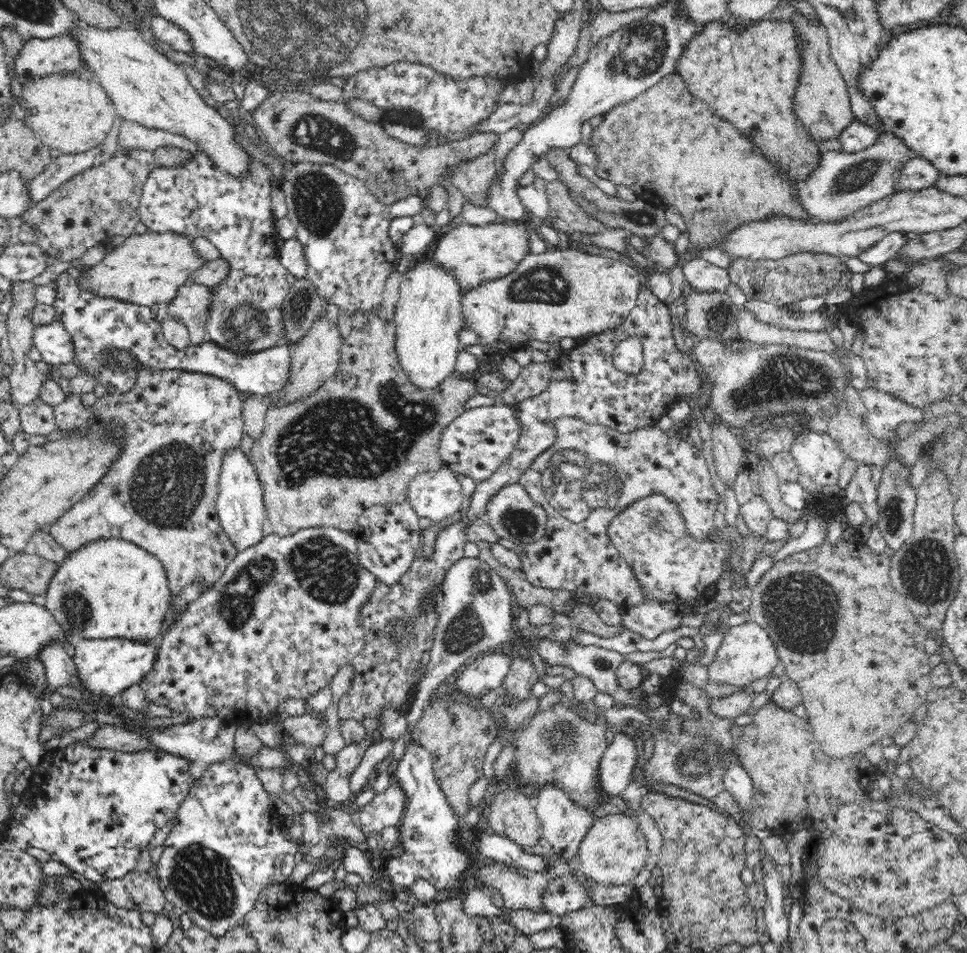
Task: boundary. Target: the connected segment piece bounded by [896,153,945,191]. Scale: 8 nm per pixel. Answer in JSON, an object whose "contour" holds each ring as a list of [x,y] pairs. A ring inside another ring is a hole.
{"contour":[[[914,154],[912,160],[906,162],[906,168],[901,170],[901,179],[897,190],[922,190],[934,187],[936,181],[945,175],[936,169],[928,160]]]}

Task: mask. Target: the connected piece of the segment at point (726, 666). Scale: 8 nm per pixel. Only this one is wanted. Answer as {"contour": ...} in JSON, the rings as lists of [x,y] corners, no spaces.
{"contour":[[[749,619],[744,624],[731,627],[725,634],[713,660],[708,663],[708,676],[711,683],[728,682],[740,688],[748,687],[755,680],[769,676],[779,662],[779,656],[770,635],[762,626]]]}

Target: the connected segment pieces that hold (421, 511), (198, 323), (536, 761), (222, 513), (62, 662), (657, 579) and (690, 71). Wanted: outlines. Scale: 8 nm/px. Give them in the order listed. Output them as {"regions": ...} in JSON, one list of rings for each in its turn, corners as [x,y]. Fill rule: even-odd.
{"regions":[[[[444,468],[422,473],[408,484],[407,500],[416,514],[440,522],[455,516],[461,501],[461,488],[454,471]]],[[[187,282],[176,290],[176,296],[167,305],[167,314],[186,325],[191,344],[201,345],[207,340],[204,324],[208,317],[208,302],[212,289],[207,286]]],[[[556,703],[547,710],[538,711],[526,726],[527,731],[518,731],[513,743],[516,754],[512,761],[518,775],[518,782],[529,782],[530,786],[540,788],[548,782],[557,784],[567,795],[580,806],[591,810],[595,816],[603,817],[608,814],[625,813],[632,815],[624,801],[616,799],[600,799],[598,787],[598,764],[602,754],[608,748],[606,730],[610,727],[609,721],[585,717],[576,711],[574,706],[565,703]]],[[[240,449],[233,450],[222,459],[215,508],[224,533],[232,541],[236,552],[239,553],[256,546],[267,533],[268,521],[266,520],[266,510],[263,502],[263,489],[258,480],[258,475],[254,471],[253,463],[248,461],[248,458]]],[[[68,636],[62,641],[53,641],[42,648],[36,655],[37,660],[44,667],[47,684],[59,688],[60,686],[76,686],[78,684],[78,669],[74,665],[72,656],[66,653],[64,647],[68,643]]],[[[658,494],[648,496],[632,504],[630,508],[620,511],[608,525],[607,534],[622,558],[633,568],[647,598],[671,602],[683,614],[698,604],[698,598],[715,596],[715,584],[724,570],[724,560],[728,556],[732,565],[732,579],[735,573],[741,575],[741,590],[745,593],[744,575],[750,570],[756,556],[762,552],[762,546],[767,542],[765,537],[758,537],[752,533],[740,536],[736,527],[732,528],[729,525],[719,535],[712,532],[707,539],[696,541],[686,533],[684,519],[678,513],[675,504]],[[730,546],[736,546],[736,550],[730,552]]],[[[728,20],[708,23],[685,46],[675,70],[687,88],[731,122],[799,184],[818,166],[822,153],[793,110],[803,67],[799,32],[791,22],[762,20],[731,28]]]]}

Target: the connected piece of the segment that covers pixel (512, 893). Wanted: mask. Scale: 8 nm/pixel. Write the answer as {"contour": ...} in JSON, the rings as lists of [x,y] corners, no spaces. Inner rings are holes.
{"contour":[[[544,838],[539,839],[539,842],[534,847],[518,845],[518,848],[520,848],[524,854],[532,854],[532,856],[544,858],[546,864],[544,870],[531,871],[521,868],[514,869],[504,863],[500,863],[493,867],[480,867],[474,872],[474,877],[472,878],[475,879],[476,885],[478,885],[479,888],[483,888],[482,885],[485,885],[492,893],[498,893],[504,901],[506,910],[530,910],[534,913],[548,913],[543,906],[543,894],[546,893],[546,888],[550,886],[552,880],[562,878],[562,876],[570,871],[569,865],[564,858],[558,857],[552,845]]]}

